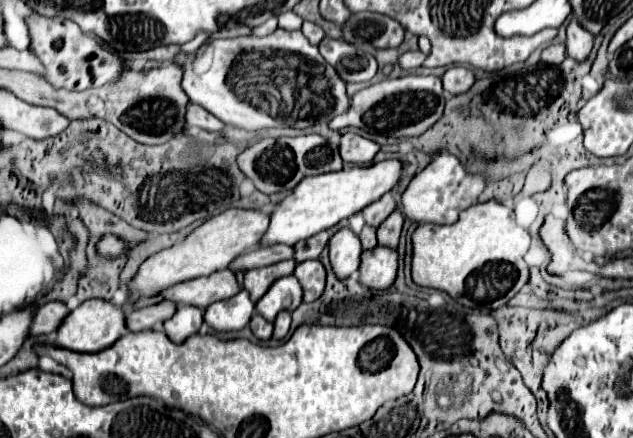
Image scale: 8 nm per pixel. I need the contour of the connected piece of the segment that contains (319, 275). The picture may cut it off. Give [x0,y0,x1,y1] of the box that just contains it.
[294,259,326,301]

